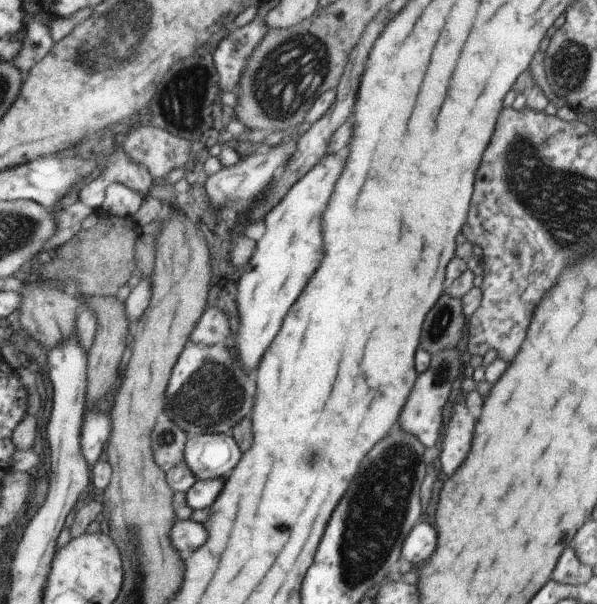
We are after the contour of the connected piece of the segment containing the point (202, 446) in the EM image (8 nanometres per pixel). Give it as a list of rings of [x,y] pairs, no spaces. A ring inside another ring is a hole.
[[[205,433],[188,437],[185,460],[197,480],[210,480],[226,476],[238,464],[240,450],[228,433]]]

